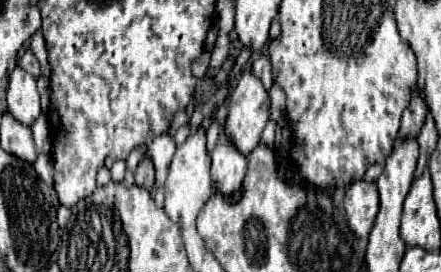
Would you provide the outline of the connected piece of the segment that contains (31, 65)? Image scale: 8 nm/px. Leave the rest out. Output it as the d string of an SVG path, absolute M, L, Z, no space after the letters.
M26 50L24 56L20 58L20 68L24 68L26 72L30 72L34 78L40 76L40 64L38 64L36 56L34 56L30 50Z

